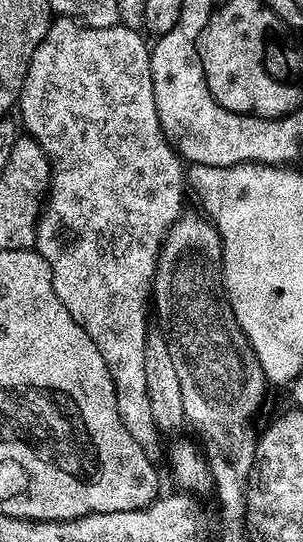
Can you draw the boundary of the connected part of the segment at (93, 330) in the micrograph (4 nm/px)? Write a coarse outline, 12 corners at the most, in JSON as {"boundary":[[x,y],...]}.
{"boundary":[[51,22],[17,110],[59,161],[36,250],[128,433],[180,217],[150,47]]}

